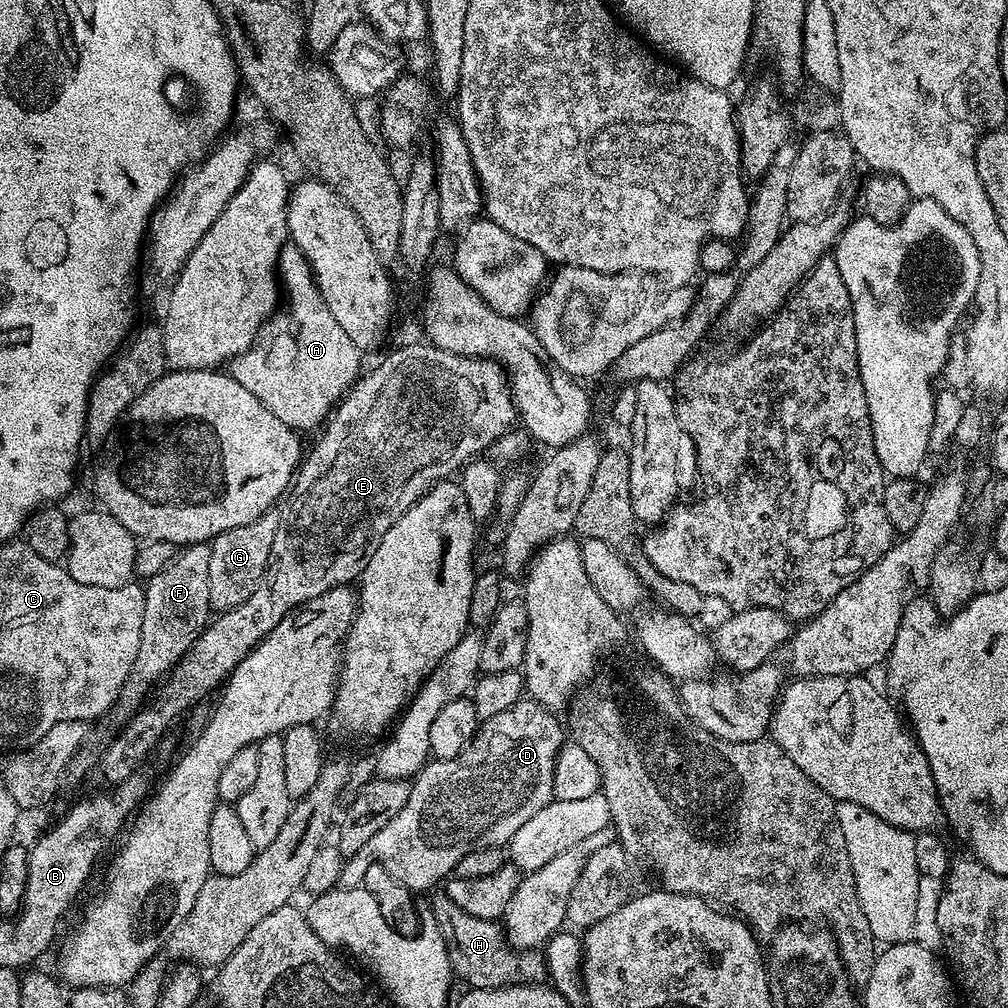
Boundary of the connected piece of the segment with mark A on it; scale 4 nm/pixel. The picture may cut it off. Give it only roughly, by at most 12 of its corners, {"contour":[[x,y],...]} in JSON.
{"contour":[[296,244],[288,312],[230,375],[286,426],[319,429],[362,369]]}

